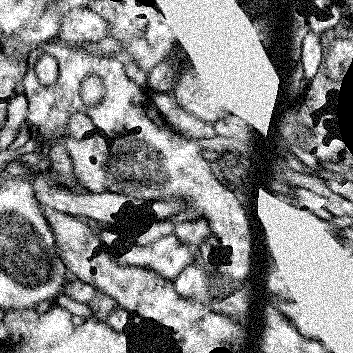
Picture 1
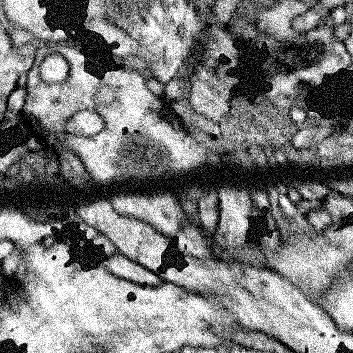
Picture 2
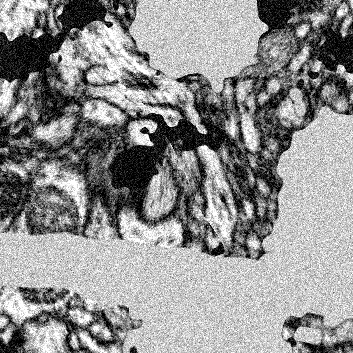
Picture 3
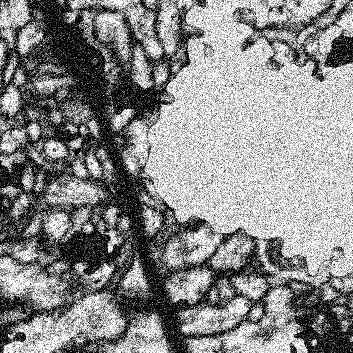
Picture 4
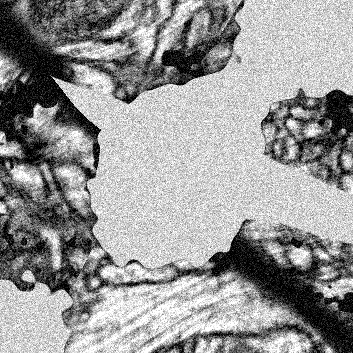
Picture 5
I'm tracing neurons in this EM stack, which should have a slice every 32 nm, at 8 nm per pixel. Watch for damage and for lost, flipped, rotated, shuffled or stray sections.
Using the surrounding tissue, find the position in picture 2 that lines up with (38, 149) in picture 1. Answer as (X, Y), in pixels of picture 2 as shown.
(42, 145)

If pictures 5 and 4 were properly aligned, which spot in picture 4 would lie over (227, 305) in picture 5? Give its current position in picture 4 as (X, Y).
(158, 350)

